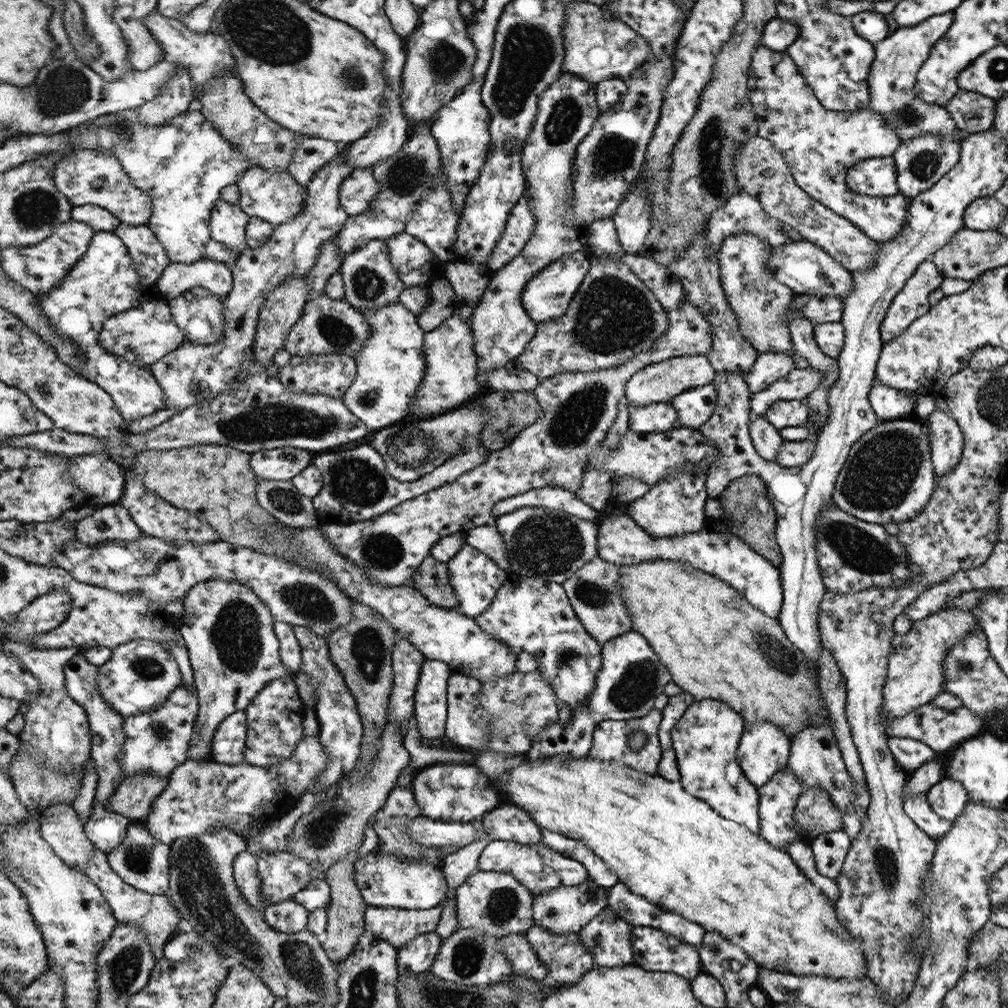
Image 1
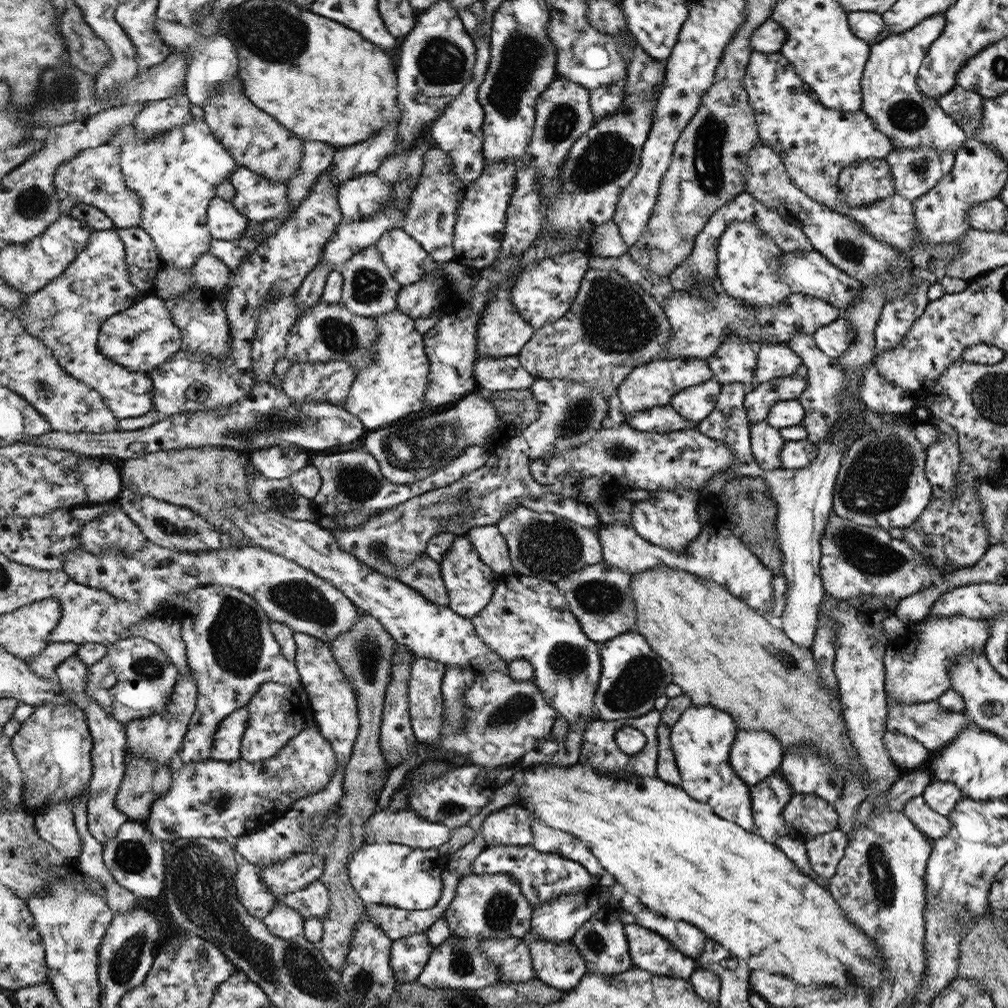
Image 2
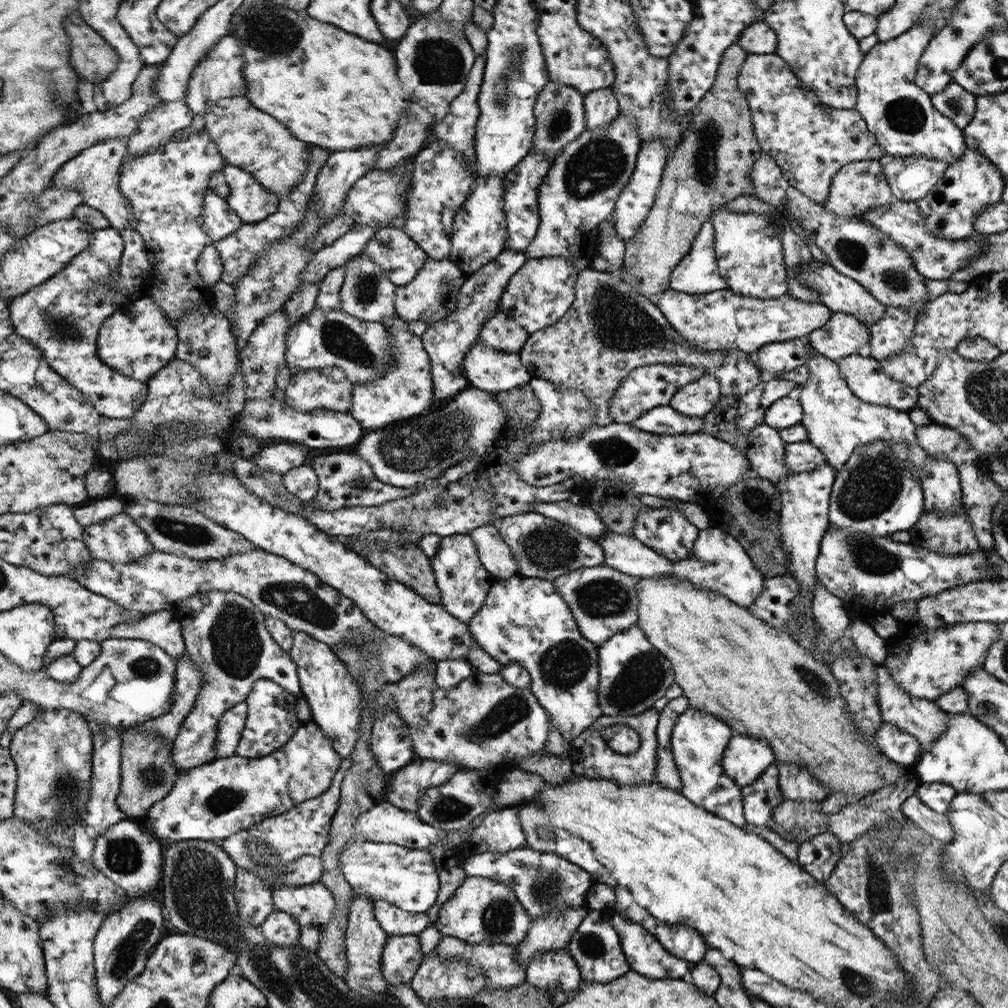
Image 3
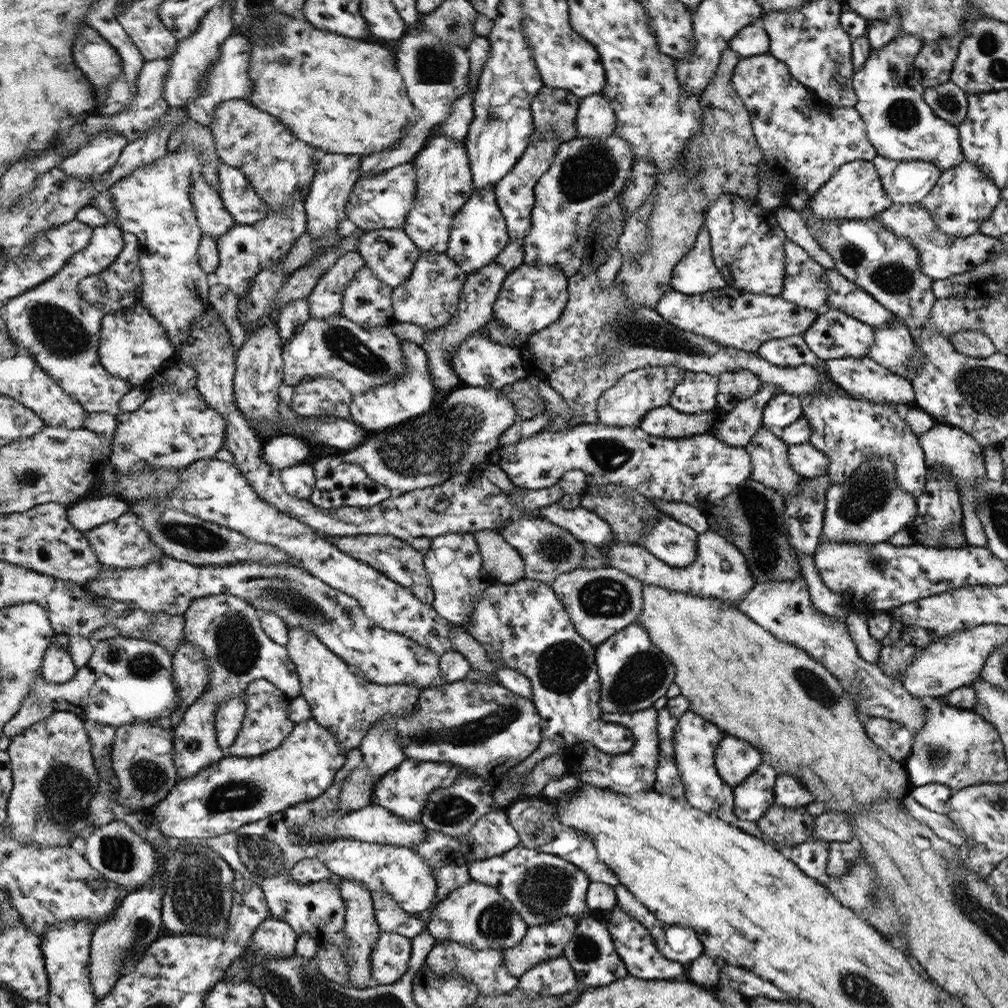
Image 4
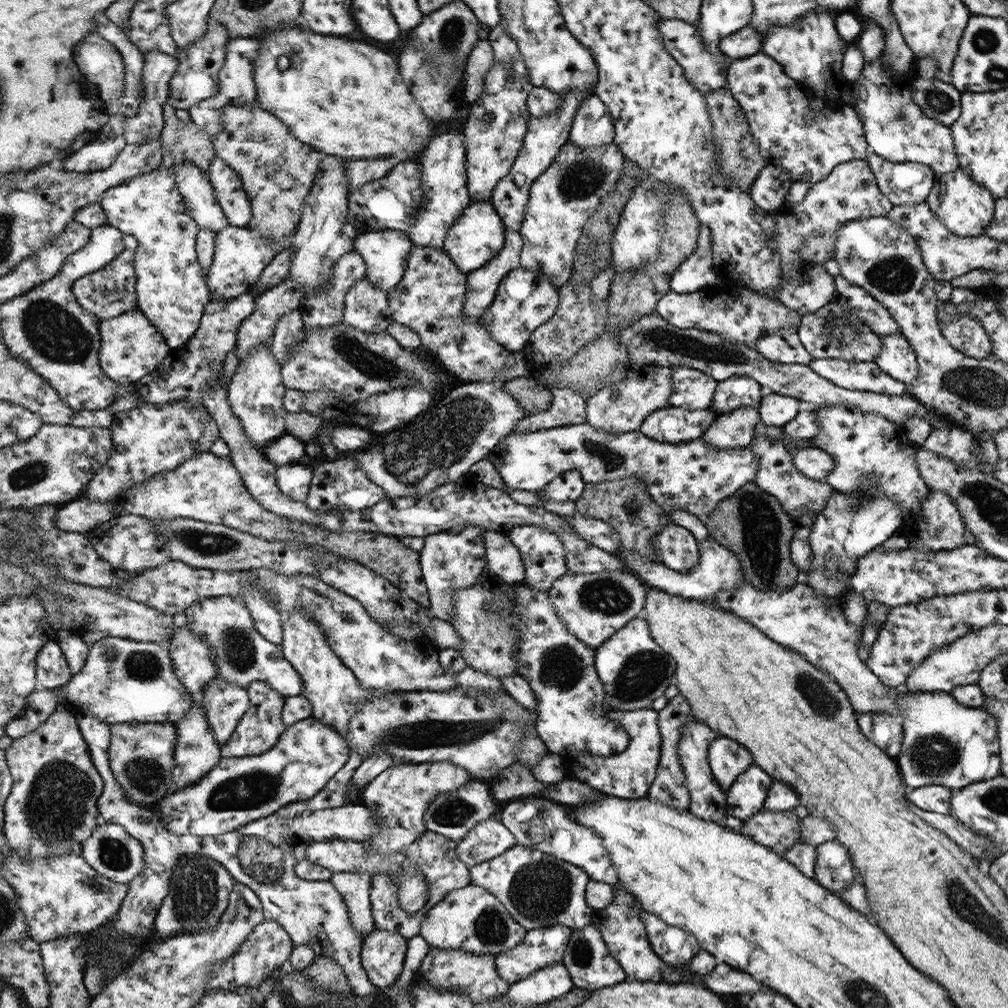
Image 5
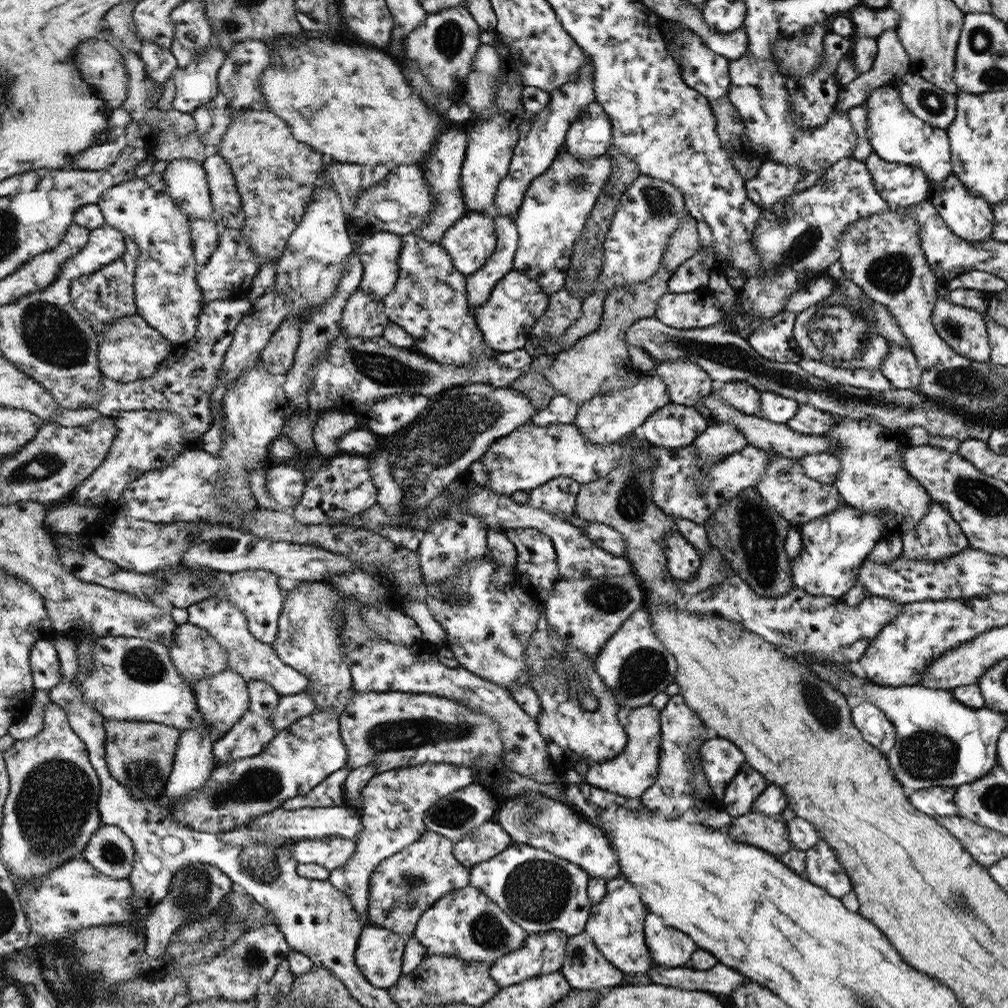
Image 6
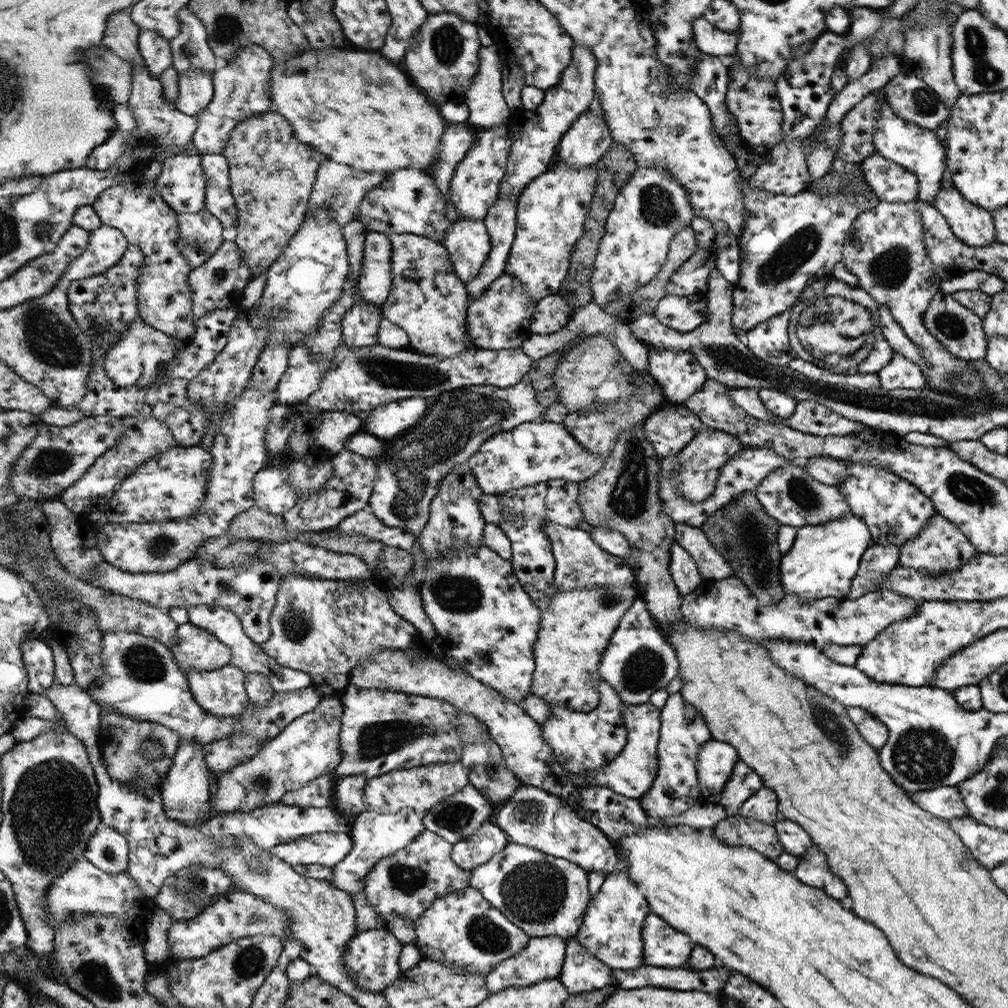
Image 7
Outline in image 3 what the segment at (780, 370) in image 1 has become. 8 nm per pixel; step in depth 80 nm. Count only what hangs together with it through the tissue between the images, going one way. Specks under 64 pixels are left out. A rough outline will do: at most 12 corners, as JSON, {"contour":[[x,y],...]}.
{"contour":[[803,337],[758,350],[762,381],[806,364]]}

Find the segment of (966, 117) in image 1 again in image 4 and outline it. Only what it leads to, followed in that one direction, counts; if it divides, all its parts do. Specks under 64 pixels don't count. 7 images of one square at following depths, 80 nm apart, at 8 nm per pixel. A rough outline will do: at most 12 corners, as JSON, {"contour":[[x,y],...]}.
{"contour":[[948,80],[925,87],[936,115],[953,126],[966,118],[969,95]]}

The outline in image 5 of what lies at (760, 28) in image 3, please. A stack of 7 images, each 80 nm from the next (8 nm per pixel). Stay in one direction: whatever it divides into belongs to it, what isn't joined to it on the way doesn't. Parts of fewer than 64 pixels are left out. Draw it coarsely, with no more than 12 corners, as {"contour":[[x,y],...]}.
{"contour":[[748,24],[718,41],[725,56],[741,59],[760,53],[764,38]]}

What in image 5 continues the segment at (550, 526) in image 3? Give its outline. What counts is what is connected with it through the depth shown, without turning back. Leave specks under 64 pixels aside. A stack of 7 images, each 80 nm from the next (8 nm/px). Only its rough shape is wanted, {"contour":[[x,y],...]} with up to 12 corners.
{"contour":[[536,525],[505,531],[523,583],[549,592],[568,572],[564,542]]}

